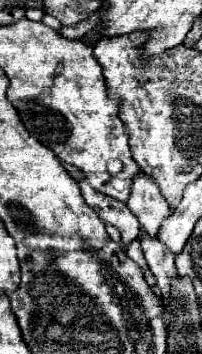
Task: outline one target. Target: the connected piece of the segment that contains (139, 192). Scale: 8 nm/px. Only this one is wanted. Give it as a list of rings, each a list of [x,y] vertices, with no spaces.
[[[139,172],[133,178],[131,198],[127,200],[127,206],[133,210],[133,214],[141,222],[141,226],[151,236],[157,234],[157,228],[161,226],[161,220],[165,216],[169,216],[169,212],[171,212],[169,204],[161,196],[157,184],[153,184],[153,180],[149,180],[149,176],[145,176],[143,172]]]

